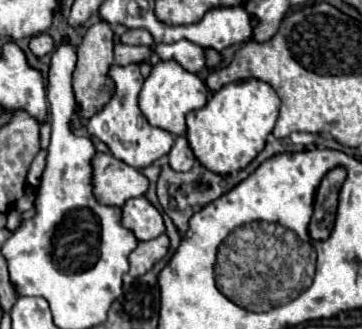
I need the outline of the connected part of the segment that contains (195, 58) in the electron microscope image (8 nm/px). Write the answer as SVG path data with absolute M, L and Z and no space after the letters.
M186 39L168 45L156 45L156 53L162 61L178 61L190 73L198 73L204 67L204 49Z

